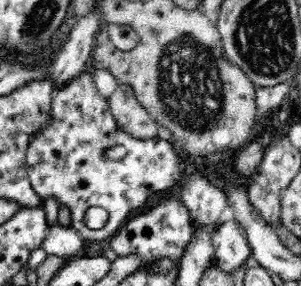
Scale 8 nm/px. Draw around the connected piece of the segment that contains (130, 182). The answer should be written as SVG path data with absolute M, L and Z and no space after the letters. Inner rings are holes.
M85 72L83 74L79 74L79 76L77 78L73 78L71 80L71 82L67 82L67 84L65 84L65 86L63 86L63 88L59 88L59 90L56 90L56 92L53 93L53 96L52 96L51 112L52 112L52 116L51 116L52 122L49 123L45 128L43 128L43 130L41 130L41 132L39 132L39 134L37 134L31 140L31 142L28 146L28 151L26 152L27 176L29 177L29 180L30 180L31 186L33 187L33 190L36 192L36 194L38 194L38 198L45 201L45 200L47 200L47 198L49 198L49 196L52 196L52 198L59 201L60 206L67 206L67 208L69 208L70 214L71 214L70 226L72 226L77 231L77 233L79 233L79 237L81 237L81 239L83 239L85 241L91 240L91 241L95 241L96 243L98 243L101 240L107 240L107 238L110 238L110 239L113 238L113 236L115 236L115 234L117 232L119 232L119 230L121 230L121 228L123 228L123 225L127 222L127 220L132 218L132 215L135 214L135 212L140 212L139 208L143 208L143 206L145 206L145 204L147 204L147 202L149 202L149 200L153 200L153 198L155 198L155 196L157 196L157 194L161 194L161 192L165 192L165 190L171 190L171 188L177 188L177 186L179 186L179 184L181 184L181 182L183 182L183 178L185 178L185 176L187 176L187 166L185 166L185 162L183 161L183 158L181 158L181 156L179 156L179 153L177 153L178 148L175 147L173 143L166 141L165 139L161 139L158 136L155 138L148 138L145 140L143 140L143 139L137 140L136 138L133 138L130 134L123 132L123 130L121 130L117 126L115 117L112 115L108 100L105 97L101 96L101 94L99 94L99 91L97 90L97 87L95 86L95 81L93 81L93 75L91 75L91 72ZM115 146L117 146L117 148L119 148L119 146L123 146L123 148L125 148L125 156L123 156L123 158L119 158L118 160L115 160L115 154L113 154L113 152L111 152L111 150L113 150L113 148L115 148ZM90 206L101 206L101 208L105 208L105 210L108 212L108 220L107 220L106 224L104 225L104 227L102 227L101 229L98 229L98 230L89 229L83 223L84 213Z

